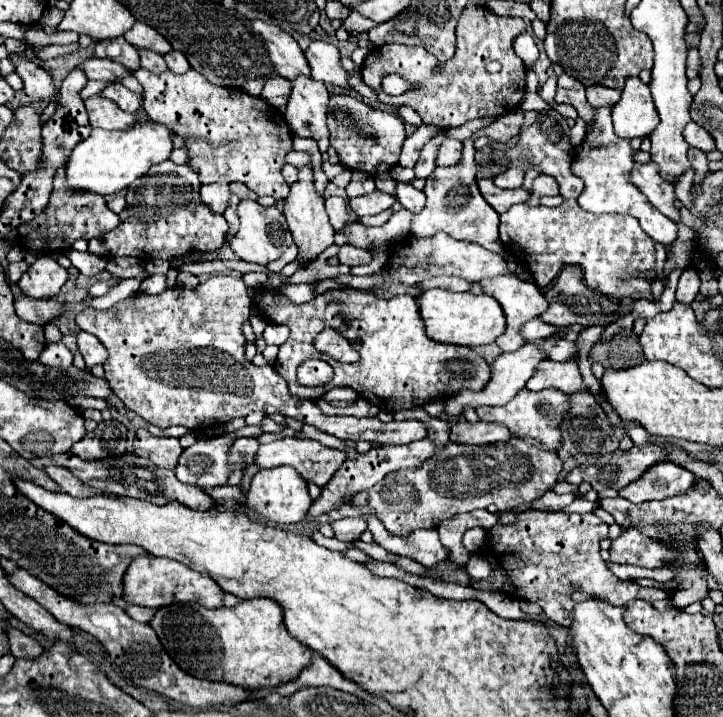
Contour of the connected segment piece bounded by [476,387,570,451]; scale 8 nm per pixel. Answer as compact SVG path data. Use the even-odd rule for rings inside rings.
M522 389L510 403L506 403L504 407L480 407L476 409L478 411L478 417L482 421L488 421L488 423L502 423L508 427L508 431L514 435L514 437L520 437L520 439L534 439L540 443L542 449L548 449L548 451L558 451L560 449L560 423L564 421L564 417L568 415L568 395L562 393L560 389L542 389L538 393L534 391L528 391L528 389Z

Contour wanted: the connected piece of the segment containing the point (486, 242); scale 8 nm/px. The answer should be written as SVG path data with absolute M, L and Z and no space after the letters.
M472 139L464 141L464 157L462 157L462 165L456 165L452 169L448 167L436 167L430 177L426 179L426 207L424 211L420 211L418 215L412 217L412 227L410 233L418 235L418 237L432 237L438 231L448 233L454 239L460 241L472 241L482 245L484 249L504 255L504 245L500 245L500 237L498 237L498 213L484 201L484 197L478 191L476 185L476 171L478 165L474 161L474 145Z

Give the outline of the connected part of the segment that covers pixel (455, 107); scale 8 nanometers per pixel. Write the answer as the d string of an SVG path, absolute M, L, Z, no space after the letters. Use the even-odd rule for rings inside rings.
M466 5L456 25L456 55L442 65L442 71L434 69L440 63L426 49L390 43L370 51L360 71L362 81L378 93L382 103L408 105L422 117L424 123L436 125L438 129L460 127L466 121L480 117L500 117L516 111L526 93L526 67L512 49L514 37L524 29L526 27L520 17L498 17L486 7ZM392 73L408 81L418 81L422 87L398 97L386 95L382 91L382 79Z

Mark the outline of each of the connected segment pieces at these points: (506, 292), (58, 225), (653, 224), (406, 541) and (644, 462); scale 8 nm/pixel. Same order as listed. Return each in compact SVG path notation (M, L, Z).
M500 275L500 277L492 277L492 279L484 279L484 281L480 281L480 285L486 295L492 295L502 305L502 309L506 313L508 327L506 327L506 333L496 339L496 345L502 349L502 353L514 353L516 349L520 349L520 345L526 343L524 337L520 337L522 325L528 323L530 319L536 319L538 315L542 315L548 309L548 301L542 295L542 291L536 289L534 283L520 281L516 275Z
M64 167L56 171L54 189L52 189L48 207L36 219L26 221L24 225L18 227L18 237L20 237L20 245L24 251L38 251L42 255L44 253L48 255L50 251L66 251L76 239L90 241L118 227L118 215L106 207L106 201L102 195L78 193L78 191L68 189L64 175L66 175Z
M612 107L596 109L592 133L584 139L584 143L576 151L576 159L572 161L572 173L584 181L584 190L577 199L579 205L590 213L630 213L642 225L642 229L660 245L670 247L678 237L678 227L666 215L662 215L650 201L642 195L642 191L628 181L630 169L634 165L632 155L634 149L630 147L628 139L616 137L610 119Z
M364 515L364 519L368 521L368 529L374 537L374 543L384 547L392 555L414 559L424 567L432 567L448 559L448 551L442 547L436 529L418 529L408 537L396 537L390 535L376 517Z
M646 445L646 447L632 447L630 451L614 451L604 457L598 457L594 463L580 465L572 469L566 475L566 483L580 485L590 483L590 487L600 493L608 487L622 489L634 479L642 477L642 473L652 467L658 461L664 461L666 451L658 445Z

